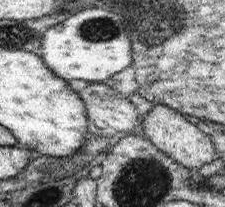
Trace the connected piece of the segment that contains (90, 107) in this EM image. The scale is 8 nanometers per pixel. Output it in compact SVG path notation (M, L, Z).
M89 82L79 93L86 107L89 123L101 128L115 128L131 133L139 116L129 97L102 82Z

